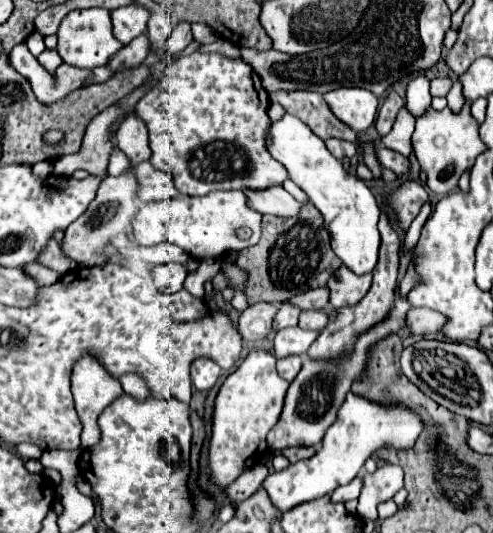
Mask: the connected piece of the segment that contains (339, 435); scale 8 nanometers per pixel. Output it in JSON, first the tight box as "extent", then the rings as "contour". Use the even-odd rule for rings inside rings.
{"extent":[263,393,423,511],"contour":[[[353,393],[347,395],[343,407],[339,409],[337,421],[327,429],[321,449],[303,461],[289,465],[287,469],[271,473],[263,481],[263,489],[267,489],[271,501],[281,509],[289,511],[295,505],[305,501],[313,501],[317,497],[331,495],[339,485],[353,481],[359,475],[365,459],[373,455],[383,445],[391,445],[397,449],[413,447],[417,435],[423,429],[423,421],[405,407],[381,407]]]}

